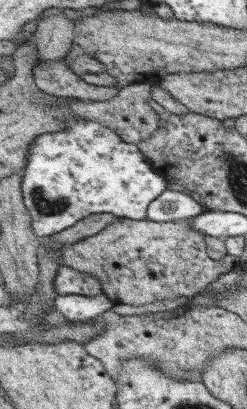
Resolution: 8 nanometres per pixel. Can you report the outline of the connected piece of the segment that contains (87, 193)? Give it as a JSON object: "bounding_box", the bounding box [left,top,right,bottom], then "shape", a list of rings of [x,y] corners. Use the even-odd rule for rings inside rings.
{"bounding_box":[20,121,166,237],"shape":[[[68,121],[64,133],[40,135],[30,143],[30,157],[20,173],[22,205],[30,217],[30,229],[36,237],[50,237],[74,223],[82,221],[86,215],[100,213],[112,215],[116,219],[146,219],[146,205],[160,197],[166,189],[164,177],[150,171],[138,149],[130,143],[122,143],[116,133],[94,121]]]}

